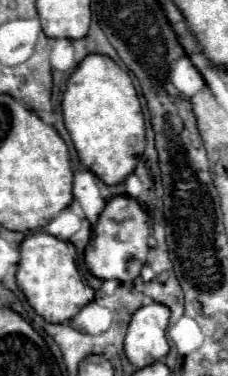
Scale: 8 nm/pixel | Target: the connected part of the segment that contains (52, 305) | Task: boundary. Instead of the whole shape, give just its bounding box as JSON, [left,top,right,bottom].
[16,231,94,323]

